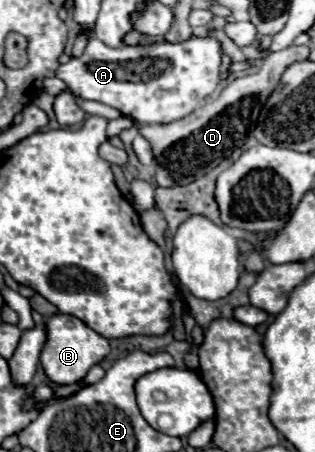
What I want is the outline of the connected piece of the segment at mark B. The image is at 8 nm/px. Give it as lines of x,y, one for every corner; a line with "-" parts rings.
58,312
52,318
48,318
44,322
44,326
48,328
48,340
44,342
40,362
44,366
46,376
54,384
72,384
72,382
82,380
86,376
88,368
98,364
110,352
108,340
102,338
98,332
94,332
92,328
88,328
82,320
78,320
74,316

